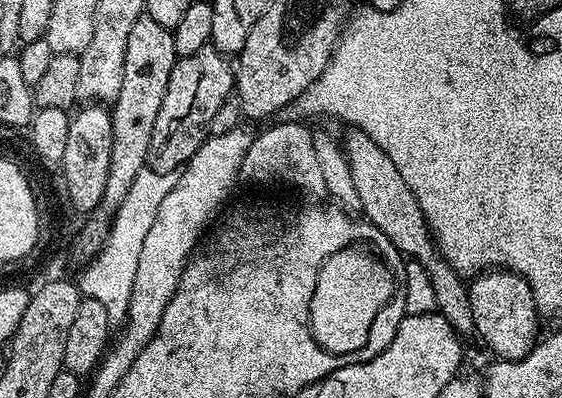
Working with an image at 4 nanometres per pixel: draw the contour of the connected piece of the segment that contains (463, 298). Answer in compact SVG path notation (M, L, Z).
M353 129L346 139L343 139L343 150L350 165L351 177L364 218L378 230L404 256L413 255L414 260L422 266L429 275L432 284L436 312L445 319L460 337L472 336L475 332L473 311L467 295L468 286L464 278L456 272L451 264L439 253L434 244L434 238L427 226L427 221L420 211L416 196L409 190L409 185L401 176L401 171L394 166L393 161L385 151L374 143L364 132Z

